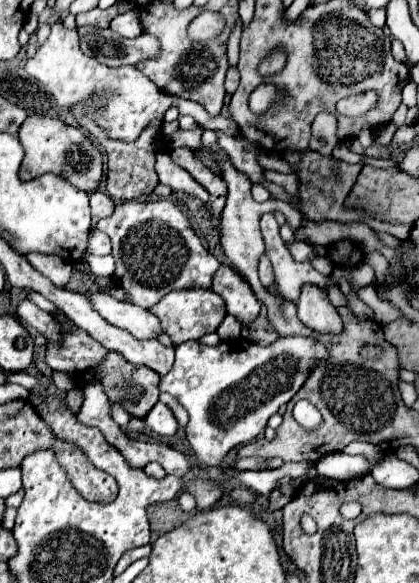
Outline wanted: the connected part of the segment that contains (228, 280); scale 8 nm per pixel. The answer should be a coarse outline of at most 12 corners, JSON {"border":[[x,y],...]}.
{"border":[[219,266],[211,290],[243,326],[261,304],[233,268]]}

